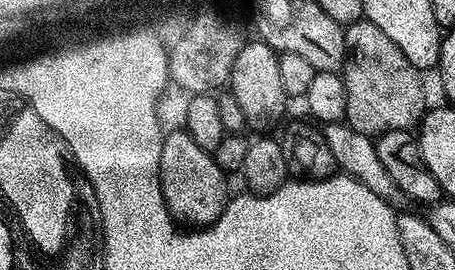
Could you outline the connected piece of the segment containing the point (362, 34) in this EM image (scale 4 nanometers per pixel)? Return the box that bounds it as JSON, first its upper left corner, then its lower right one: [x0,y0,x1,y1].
[343,20,425,136]

